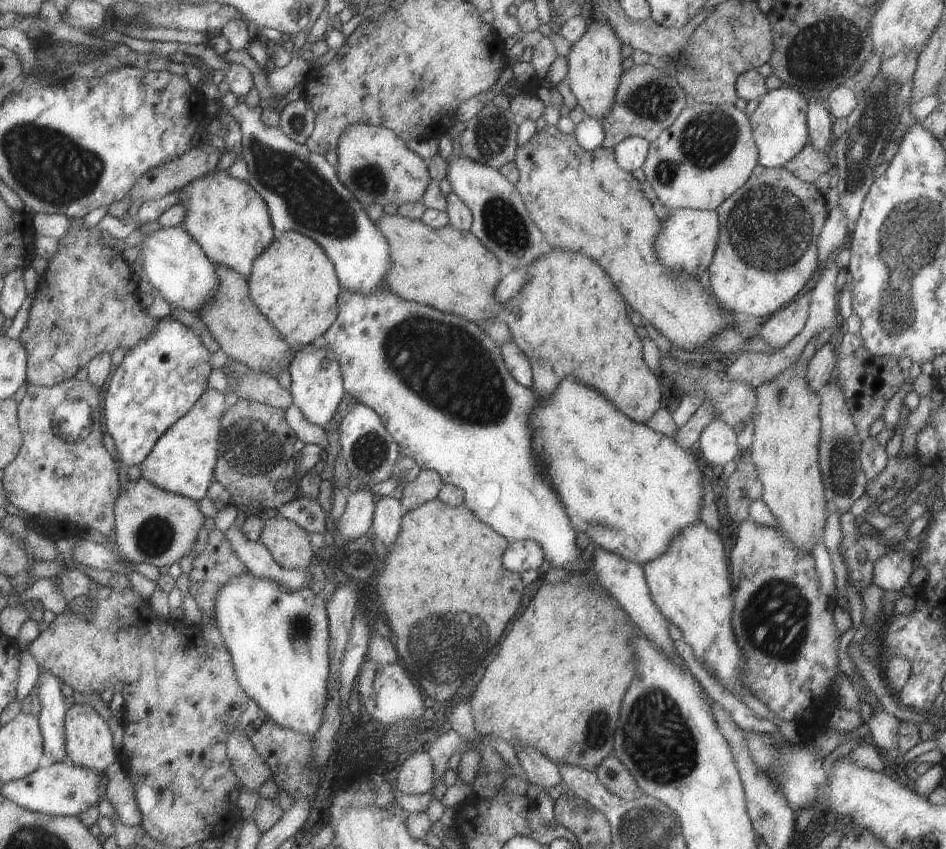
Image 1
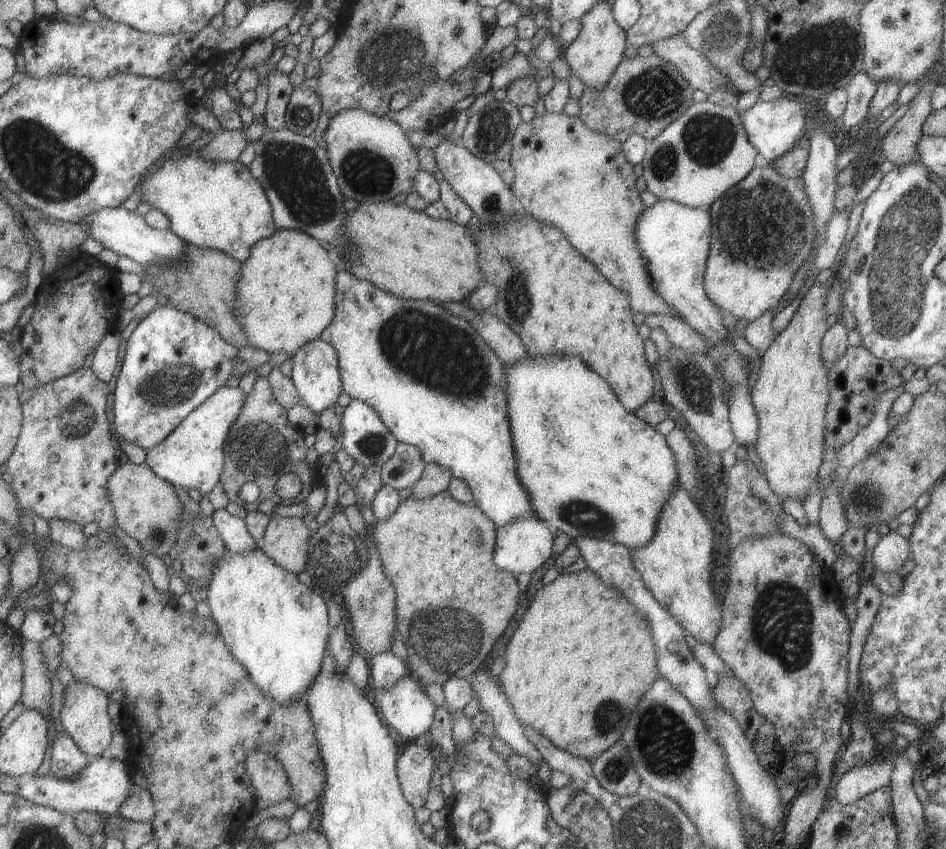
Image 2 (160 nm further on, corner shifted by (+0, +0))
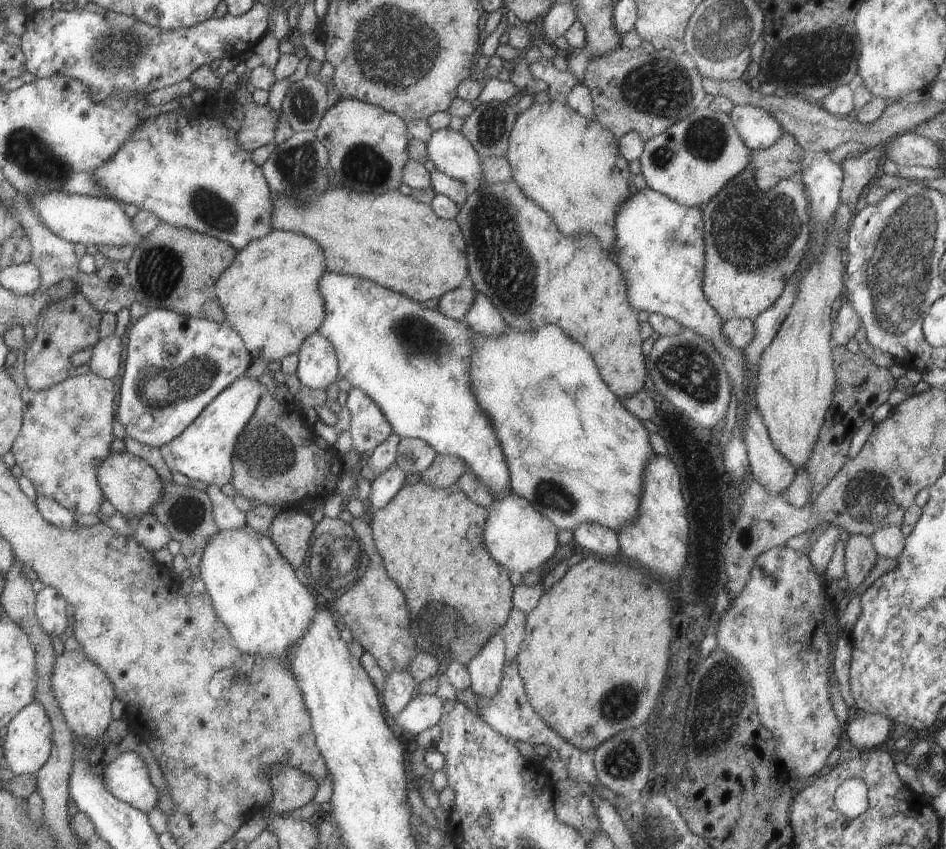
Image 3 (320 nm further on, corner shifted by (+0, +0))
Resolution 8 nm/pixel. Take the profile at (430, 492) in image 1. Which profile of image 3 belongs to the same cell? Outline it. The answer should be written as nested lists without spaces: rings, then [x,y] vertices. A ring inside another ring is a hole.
[[[435,455],[421,473],[420,480],[435,488],[445,488],[455,484],[467,470],[467,465],[458,456]]]

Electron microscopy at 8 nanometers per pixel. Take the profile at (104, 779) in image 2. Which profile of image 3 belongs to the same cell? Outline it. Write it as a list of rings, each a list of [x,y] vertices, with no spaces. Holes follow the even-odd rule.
[[[125,751],[113,759],[102,772],[102,782],[113,797],[147,814],[155,809],[161,791],[149,781],[143,758]]]

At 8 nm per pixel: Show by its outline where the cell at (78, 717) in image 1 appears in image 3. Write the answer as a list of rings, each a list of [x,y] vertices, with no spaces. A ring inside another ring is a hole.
[[[77,648],[63,650],[54,656],[50,681],[51,692],[59,710],[75,737],[85,736],[91,741],[98,740],[98,736],[105,732],[107,724],[111,722],[111,702],[115,698],[114,686],[103,669]]]

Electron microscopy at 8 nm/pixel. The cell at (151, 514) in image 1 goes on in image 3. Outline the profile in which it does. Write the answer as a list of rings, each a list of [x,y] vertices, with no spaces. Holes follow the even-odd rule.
[[[111,451],[96,468],[97,482],[103,493],[113,508],[120,515],[127,518],[152,512],[152,504],[159,500],[161,496],[161,479],[155,470],[141,457],[137,457],[127,451]]]

